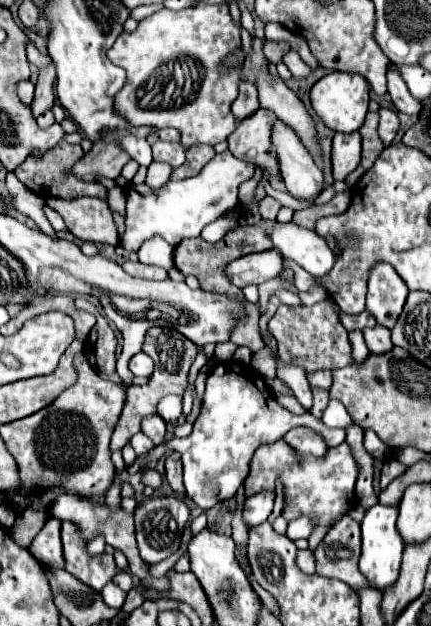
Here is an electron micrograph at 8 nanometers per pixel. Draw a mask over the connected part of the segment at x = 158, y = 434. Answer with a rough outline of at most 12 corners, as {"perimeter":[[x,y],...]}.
{"perimeter":[[158,414],[144,418],[142,432],[158,446],[166,422]]}

